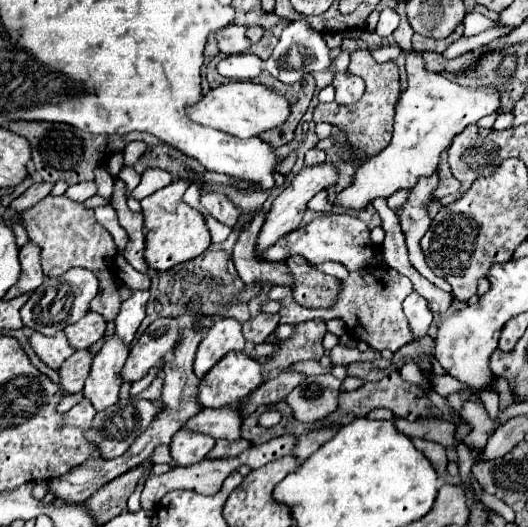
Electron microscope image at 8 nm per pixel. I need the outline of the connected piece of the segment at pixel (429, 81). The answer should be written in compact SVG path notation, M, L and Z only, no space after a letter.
M410 53L406 57L408 69L408 89L396 103L394 135L390 145L362 163L350 187L338 193L336 201L348 209L362 209L376 197L390 197L398 189L410 189L416 185L420 175L432 175L438 167L440 153L452 143L452 139L462 133L468 125L476 123L484 115L500 109L502 91L492 85L482 87L462 87L448 81L440 73L430 73L424 69L420 55Z

